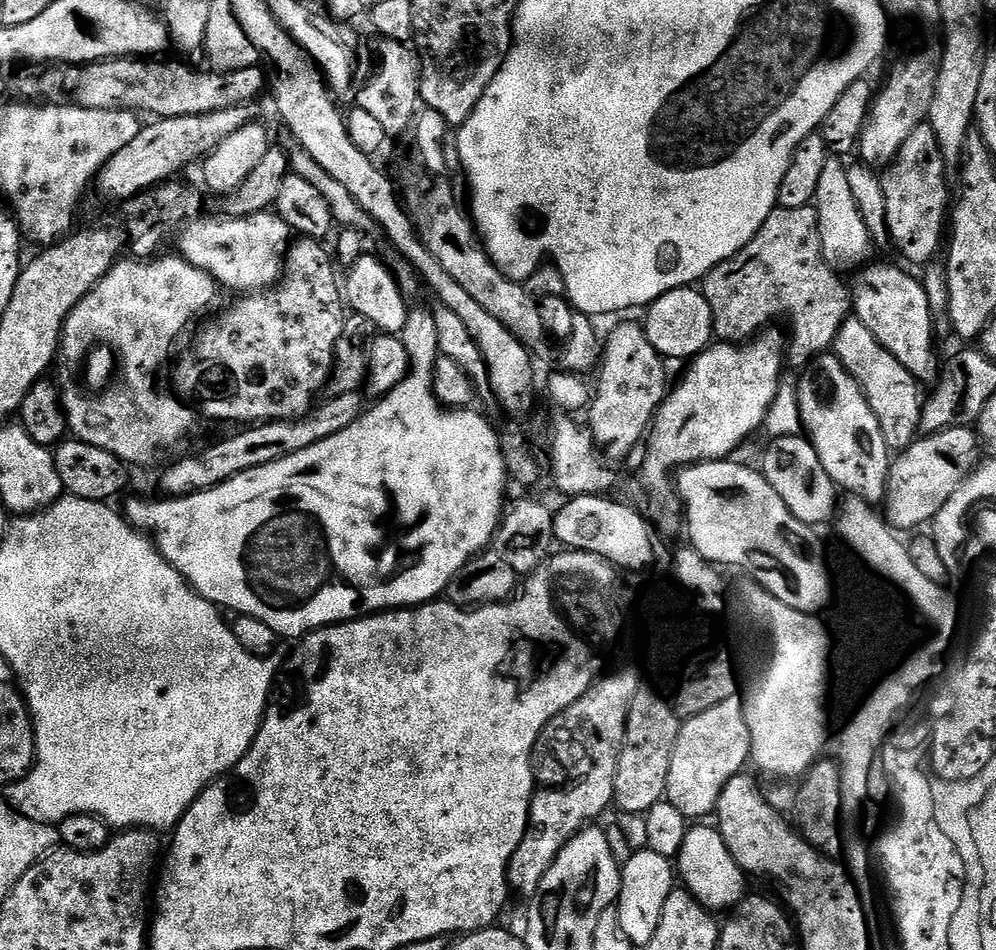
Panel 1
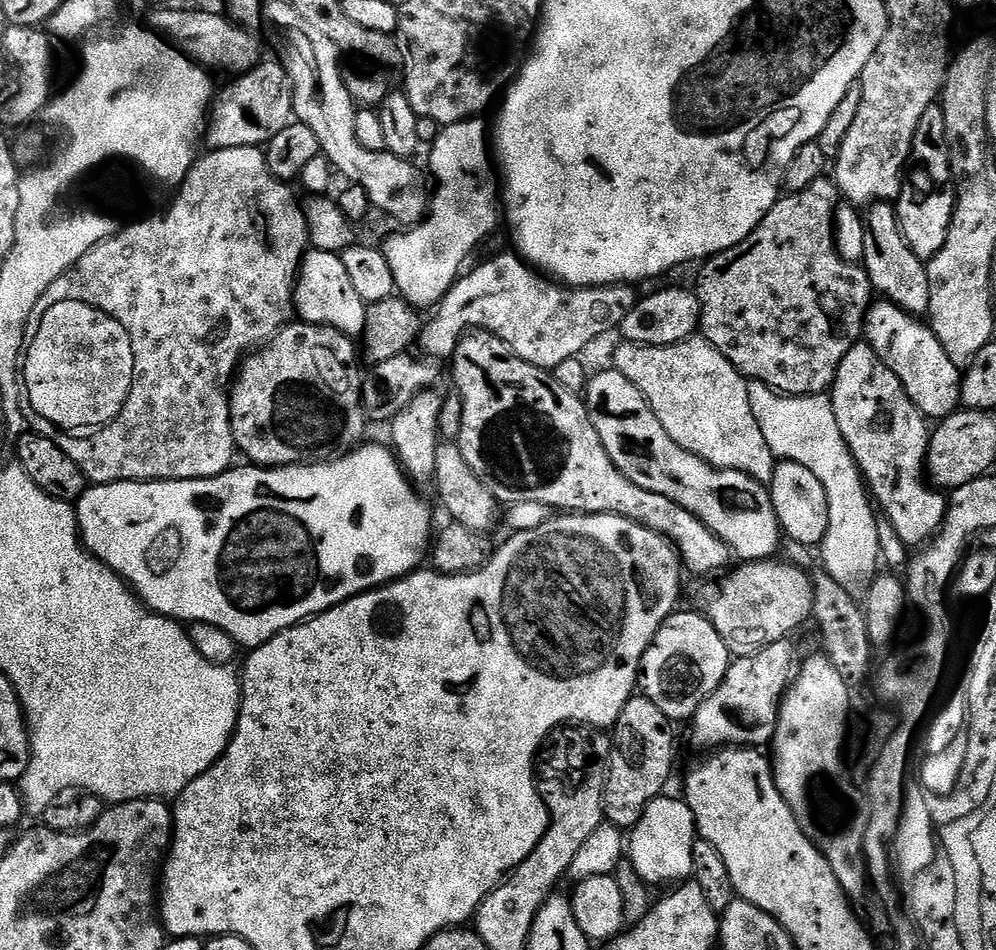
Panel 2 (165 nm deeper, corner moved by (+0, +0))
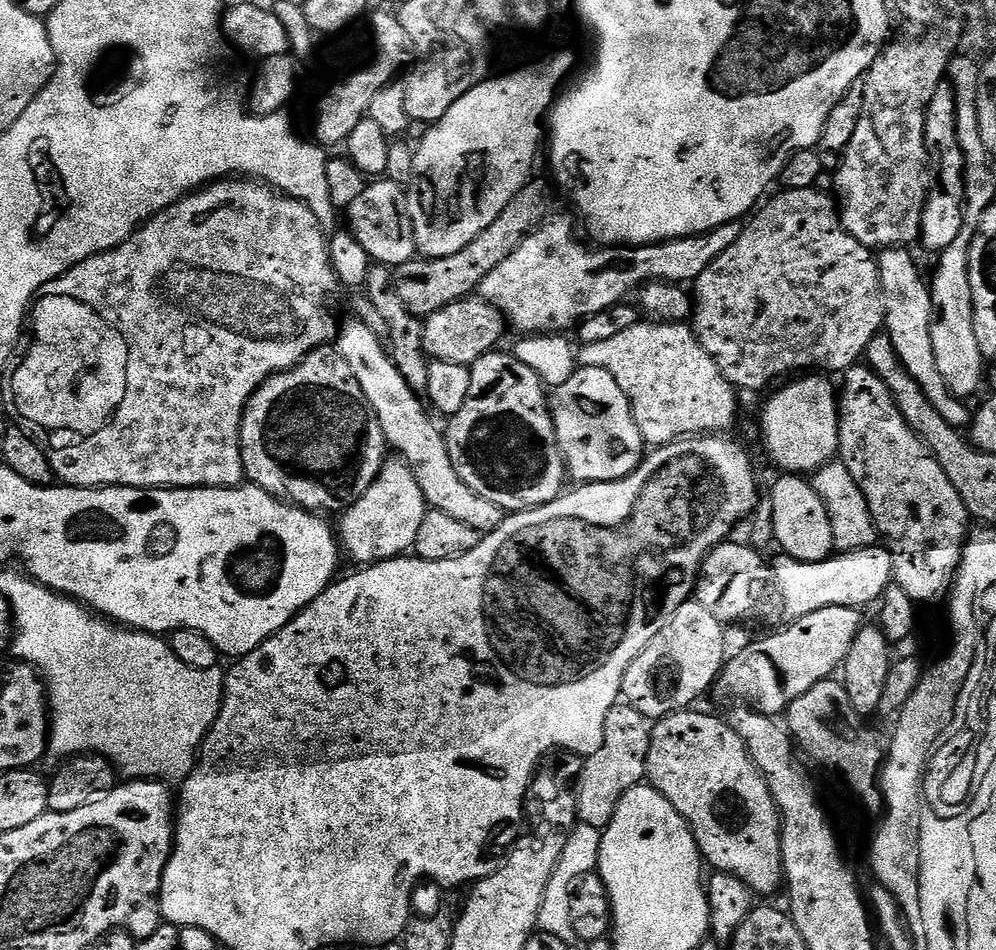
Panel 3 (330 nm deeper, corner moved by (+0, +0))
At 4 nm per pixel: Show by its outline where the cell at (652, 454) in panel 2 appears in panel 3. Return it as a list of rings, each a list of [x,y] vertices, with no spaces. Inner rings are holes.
[[[577,367],[576,373],[550,396],[552,421],[567,475],[576,482],[601,484],[626,478],[646,455],[646,445],[632,417],[632,407],[610,370]]]

